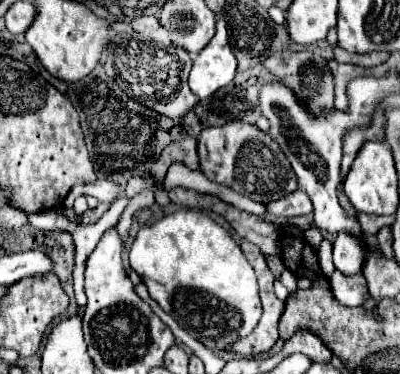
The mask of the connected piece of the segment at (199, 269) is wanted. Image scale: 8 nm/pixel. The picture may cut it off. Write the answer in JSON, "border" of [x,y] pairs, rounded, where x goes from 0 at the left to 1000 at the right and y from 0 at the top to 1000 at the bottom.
{"border":[[[443,559],[378,602],[358,602],[328,655],[323,703],[368,762],[378,799],[393,805],[398,821],[423,837],[478,901],[528,939],[563,939],[588,912],[618,901],[653,848],[653,805],[633,714],[618,703],[603,660],[578,639],[568,612],[538,596],[513,564]]]}

